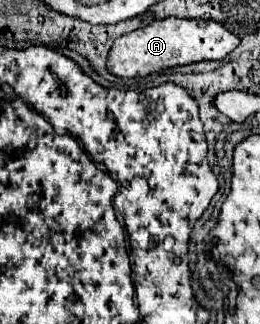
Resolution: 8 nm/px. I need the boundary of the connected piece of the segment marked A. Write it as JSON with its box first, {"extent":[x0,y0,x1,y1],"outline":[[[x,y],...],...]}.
{"extent":[107,18,241,78],"outline":[[[165,18],[151,22],[145,28],[139,28],[131,34],[117,38],[111,46],[107,66],[113,68],[115,76],[121,78],[135,78],[147,76],[165,68],[193,64],[201,60],[223,60],[241,44],[241,38],[227,30],[217,20],[183,20],[183,18]]]}

